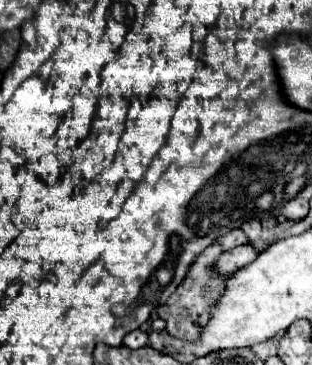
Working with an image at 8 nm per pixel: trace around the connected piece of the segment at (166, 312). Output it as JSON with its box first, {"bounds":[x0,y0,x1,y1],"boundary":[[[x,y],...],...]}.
{"bounds":[158,228,248,342],"boundary":[[[236,228],[232,232],[228,232],[226,236],[218,238],[212,246],[208,246],[196,260],[194,264],[190,266],[186,278],[182,280],[182,284],[178,284],[178,288],[174,290],[174,294],[162,304],[158,306],[158,316],[166,320],[166,332],[174,338],[180,338],[180,340],[186,340],[186,342],[194,342],[198,336],[200,336],[200,330],[206,326],[208,318],[210,318],[210,310],[214,306],[214,302],[218,302],[218,298],[222,296],[224,292],[224,276],[216,276],[210,268],[214,264],[214,260],[218,258],[218,254],[234,248],[234,246],[242,246],[242,244],[248,244],[248,236]]]}

